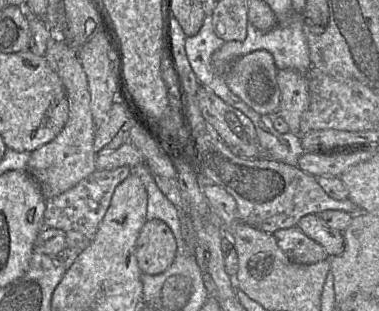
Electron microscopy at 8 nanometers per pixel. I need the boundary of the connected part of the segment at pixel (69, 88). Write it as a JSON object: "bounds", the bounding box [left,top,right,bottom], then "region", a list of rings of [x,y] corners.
{"bounds":[26,35,96,200],"region":[[[58,35],[48,42],[45,58],[59,76],[68,100],[68,119],[60,133],[50,142],[30,153],[26,172],[38,183],[46,200],[60,195],[96,171],[93,150],[96,128],[90,109],[90,92],[86,73],[78,59],[77,50],[70,48]]]}

